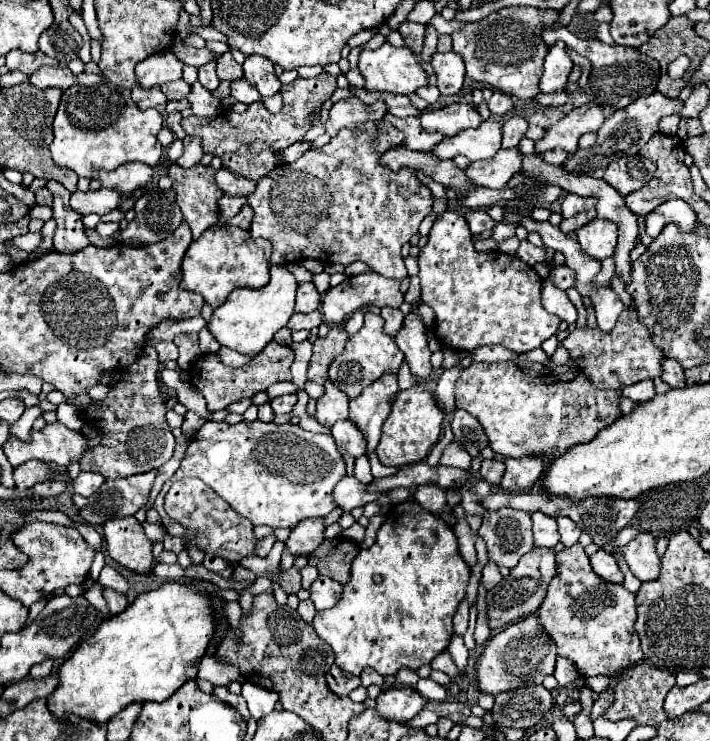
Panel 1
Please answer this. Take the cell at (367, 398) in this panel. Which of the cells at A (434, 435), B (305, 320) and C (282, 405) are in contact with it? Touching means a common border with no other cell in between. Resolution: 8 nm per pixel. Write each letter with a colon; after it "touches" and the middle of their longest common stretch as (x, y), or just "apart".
A: touches (385, 420)
B: apart
C: apart

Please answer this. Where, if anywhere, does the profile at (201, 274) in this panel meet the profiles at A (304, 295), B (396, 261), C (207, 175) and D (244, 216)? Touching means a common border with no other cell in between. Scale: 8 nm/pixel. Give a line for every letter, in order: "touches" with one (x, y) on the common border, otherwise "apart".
A: apart
B: touches (265, 239)
C: touches (205, 230)
D: touches (237, 226)

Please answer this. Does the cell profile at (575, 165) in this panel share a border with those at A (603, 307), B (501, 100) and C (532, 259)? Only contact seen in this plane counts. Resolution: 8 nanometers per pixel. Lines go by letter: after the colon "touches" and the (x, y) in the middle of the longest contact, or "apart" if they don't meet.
A: apart
B: apart
C: apart

